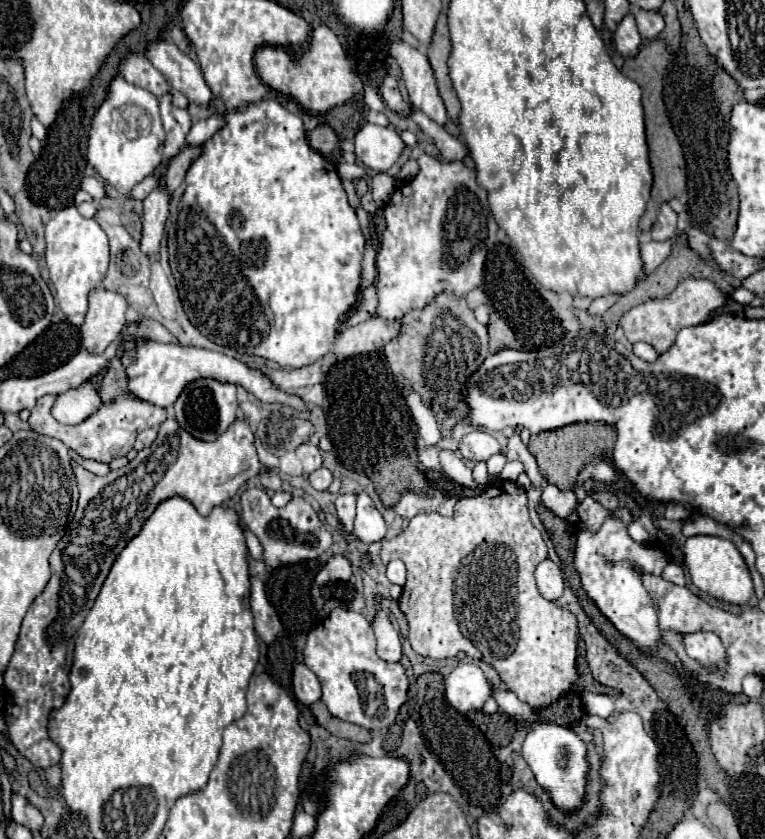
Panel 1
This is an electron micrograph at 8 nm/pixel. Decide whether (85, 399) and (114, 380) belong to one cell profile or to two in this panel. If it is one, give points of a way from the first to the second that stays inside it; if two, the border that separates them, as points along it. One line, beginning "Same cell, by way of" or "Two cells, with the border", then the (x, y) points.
Two cells, with the border (74, 425), (81, 424), (92, 414), (100, 411), (100, 408), (104, 407), (103, 395), (100, 392), (105, 376), (105, 371), (103, 371)

